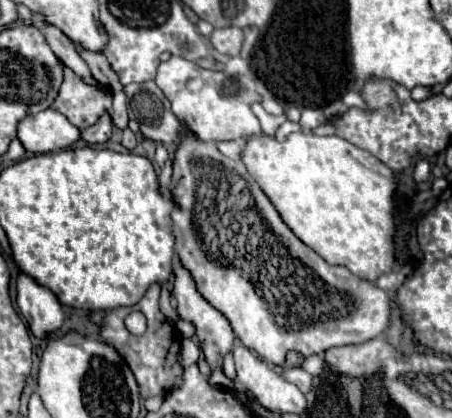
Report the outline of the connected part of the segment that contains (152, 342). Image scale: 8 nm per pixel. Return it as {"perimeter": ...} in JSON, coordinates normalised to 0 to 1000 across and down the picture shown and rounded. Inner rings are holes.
{"perimeter":[[[341,677],[301,730],[261,734],[261,739],[239,744],[235,768],[226,773],[226,811],[235,811],[239,821],[252,821],[252,830],[261,830],[261,840],[270,840],[270,854],[279,859],[288,883],[296,888],[296,902],[301,902],[310,935],[314,935],[314,950],[323,950],[323,955],[358,940],[363,931],[372,931],[372,935],[385,931],[403,907],[403,883],[394,868],[398,806],[394,806],[394,792],[385,787],[385,778],[354,749],[350,711],[354,711],[354,682]],[[292,744],[314,744],[323,754],[327,787],[319,801],[301,806],[274,782],[274,758]]]}

